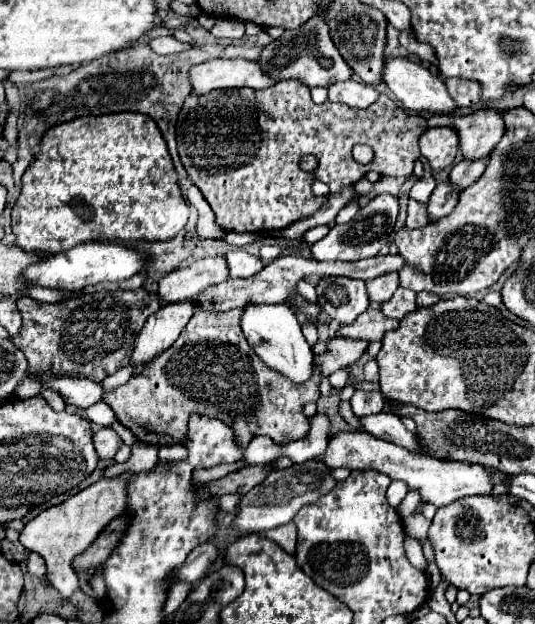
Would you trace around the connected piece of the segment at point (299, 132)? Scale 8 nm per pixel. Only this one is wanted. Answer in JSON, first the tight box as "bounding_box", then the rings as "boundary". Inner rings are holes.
{"bounding_box":[177,81,427,233],"boundary":[[[279,81],[269,89],[217,89],[207,95],[191,93],[177,119],[177,143],[183,167],[187,169],[193,185],[197,185],[215,213],[215,223],[227,231],[247,231],[263,233],[283,229],[295,221],[301,221],[315,213],[329,195],[341,191],[343,187],[355,185],[367,171],[377,171],[379,175],[409,177],[413,165],[419,159],[419,137],[427,129],[427,119],[419,113],[409,113],[399,107],[387,95],[367,109],[351,109],[341,103],[325,101],[315,105],[299,81]],[[355,145],[371,145],[375,159],[369,165],[361,165],[353,159],[351,149]],[[303,155],[315,155],[319,159],[319,169],[315,173],[305,173],[299,167]],[[319,179],[329,185],[329,195],[313,195],[311,185]]]}

